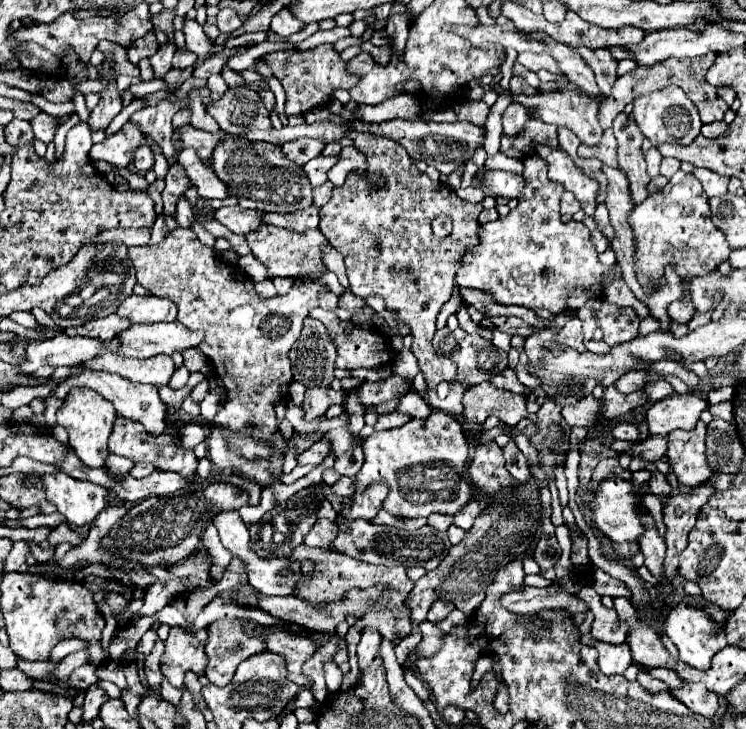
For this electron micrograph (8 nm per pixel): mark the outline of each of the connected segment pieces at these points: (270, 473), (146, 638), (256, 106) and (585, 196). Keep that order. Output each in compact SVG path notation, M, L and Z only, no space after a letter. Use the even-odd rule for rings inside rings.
M181 227L171 231L159 245L129 247L129 259L135 265L137 283L153 295L173 301L179 309L179 321L187 329L205 333L205 339L197 349L215 365L215 373L227 391L223 409L215 415L215 427L207 439L209 459L217 469L237 471L245 481L257 485L277 483L283 473L285 437L279 433L275 405L289 397L289 383L293 381L289 349L297 341L307 313L313 307L319 307L317 293L325 287L309 281L283 297L261 299L255 293L253 281L239 272L232 272L230 277L226 275L226 270L236 266L229 266L213 253L214 249L203 245L191 229ZM225 433L263 439L271 443L273 453L269 459L239 457L229 451Z
M147 631L147 633L141 637L141 641L137 643L137 651L141 651L143 655L149 655L151 649L153 649L153 645L155 645L155 641L157 641L157 633Z
M249 87L227 89L219 101L207 103L207 113L225 133L241 135L247 129L271 129L269 111L257 91Z
M537 141L531 143L533 147L533 155L541 157L547 167L549 167L549 179L563 183L565 189L569 189L571 193L575 193L575 197L579 199L585 215L593 217L595 215L595 207L597 207L597 191L599 191L599 183L597 179L593 179L591 175L587 175L585 171L581 171L573 159L569 157L567 151L563 151L561 147L545 147Z

